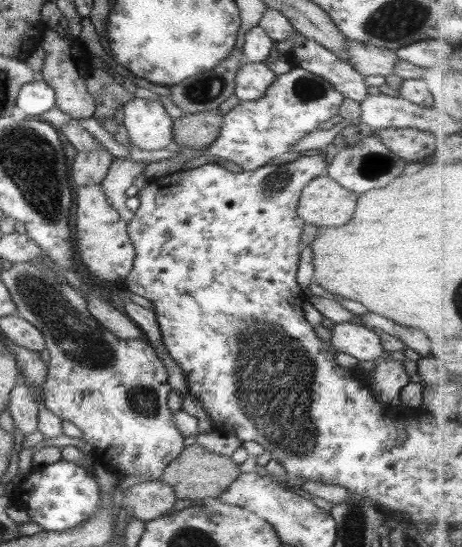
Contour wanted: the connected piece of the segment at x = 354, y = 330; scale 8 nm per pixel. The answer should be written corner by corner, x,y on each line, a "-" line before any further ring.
359,322
333,323
328,342
337,353
349,354
358,361
377,361
385,353
379,335

